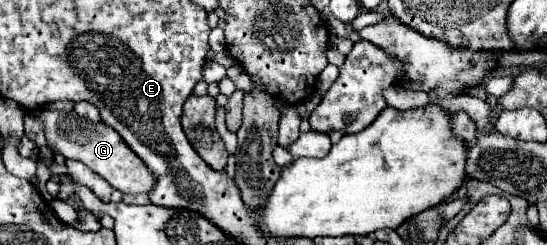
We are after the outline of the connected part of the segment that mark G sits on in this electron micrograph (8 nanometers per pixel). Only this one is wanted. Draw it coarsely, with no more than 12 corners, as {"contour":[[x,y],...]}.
{"contour":[[43,110],[47,142],[119,192],[157,178],[105,122]]}

